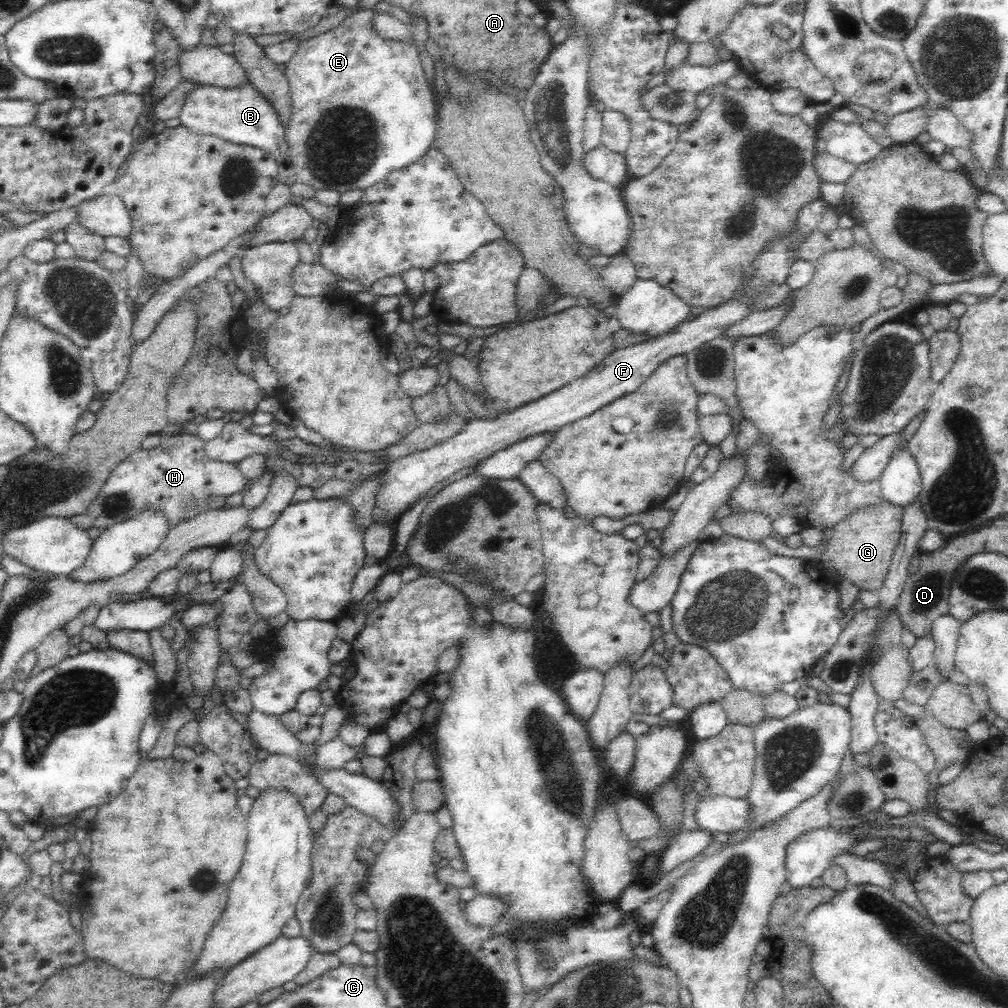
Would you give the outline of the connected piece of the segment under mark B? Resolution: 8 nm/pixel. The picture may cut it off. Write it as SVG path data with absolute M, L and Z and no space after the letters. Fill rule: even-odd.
M200 85L186 100L179 114L181 124L200 134L219 136L234 144L247 144L274 155L279 166L279 182L286 185L299 182L285 139L286 129L280 124L272 105L251 85L242 88L214 88Z

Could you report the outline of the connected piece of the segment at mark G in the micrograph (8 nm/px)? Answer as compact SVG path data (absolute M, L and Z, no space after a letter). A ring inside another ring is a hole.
M882 500L878 506L856 512L832 528L832 536L825 546L825 560L838 574L838 580L852 582L859 591L877 593L886 580L894 552L901 535L901 518L904 508L892 506Z

